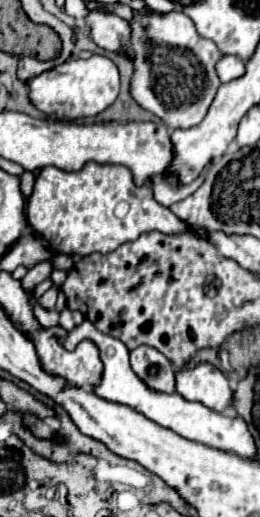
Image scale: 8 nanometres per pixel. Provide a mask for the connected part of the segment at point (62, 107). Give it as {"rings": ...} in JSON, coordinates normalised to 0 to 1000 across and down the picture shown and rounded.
{"rings":[[[358,106],[350,114],[281,114],[150,149],[112,153],[112,191],[127,203],[212,230],[358,226],[412,211],[458,180],[458,141],[419,110]]]}

